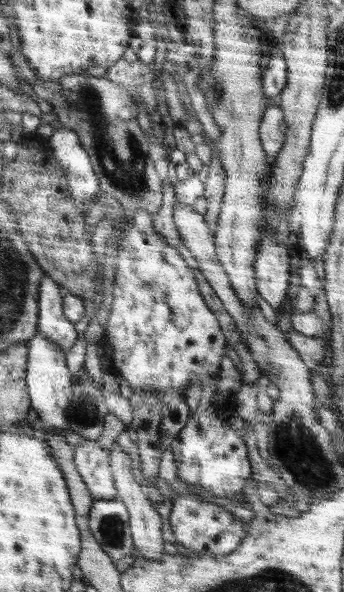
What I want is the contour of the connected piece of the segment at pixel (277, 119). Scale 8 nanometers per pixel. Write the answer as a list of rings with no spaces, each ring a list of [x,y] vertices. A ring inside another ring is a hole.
[[[277,103],[269,105],[263,114],[259,134],[262,136],[262,146],[269,158],[276,157],[286,142],[286,121],[282,107]]]

